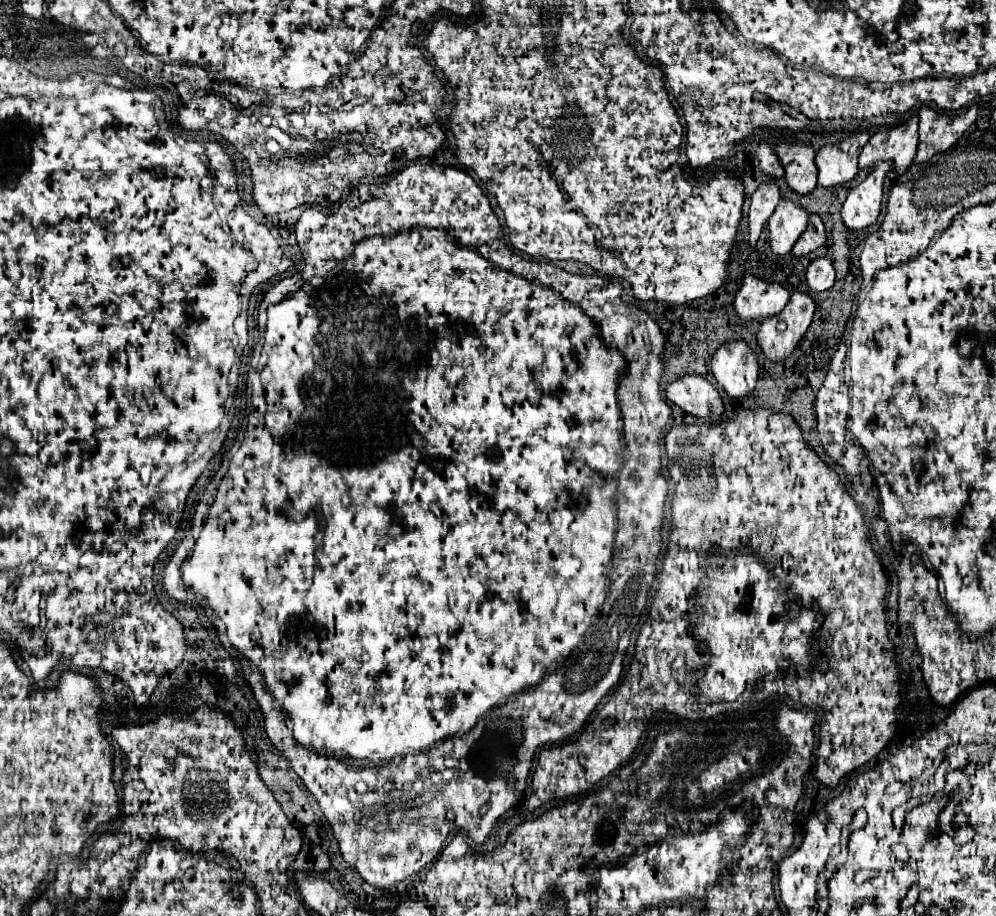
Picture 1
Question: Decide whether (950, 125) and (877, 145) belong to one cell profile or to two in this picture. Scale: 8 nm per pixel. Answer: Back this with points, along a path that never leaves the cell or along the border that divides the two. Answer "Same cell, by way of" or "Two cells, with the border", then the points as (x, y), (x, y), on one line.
Two cells, with the border (914, 163), (914, 158), (916, 157), (917, 147), (919, 144), (919, 118), (917, 115)

